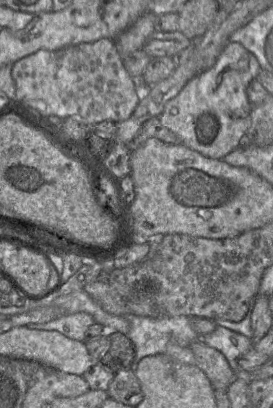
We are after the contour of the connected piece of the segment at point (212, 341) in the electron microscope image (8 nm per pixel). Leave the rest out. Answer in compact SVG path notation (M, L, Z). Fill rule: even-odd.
M216 326L212 333L200 337L205 344L215 348L225 357L236 375L244 375L239 373L238 360L252 348L252 339L222 326Z

